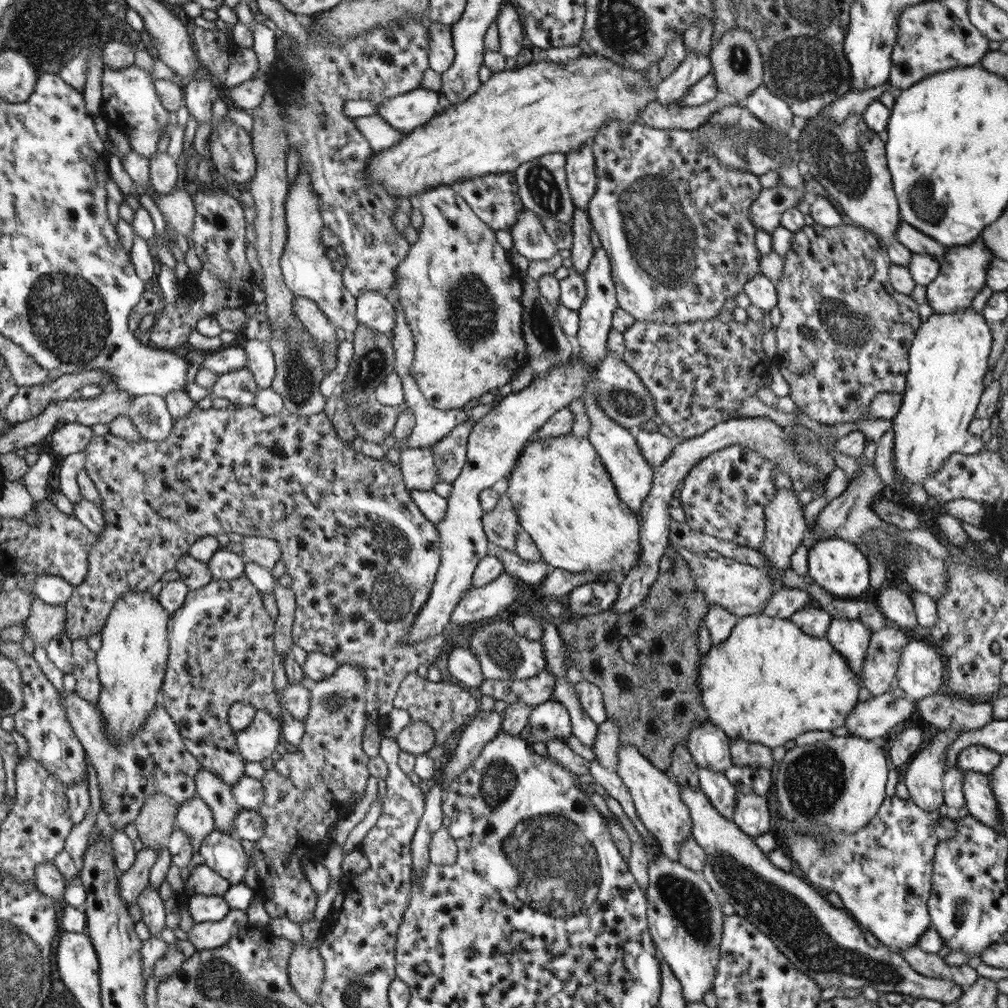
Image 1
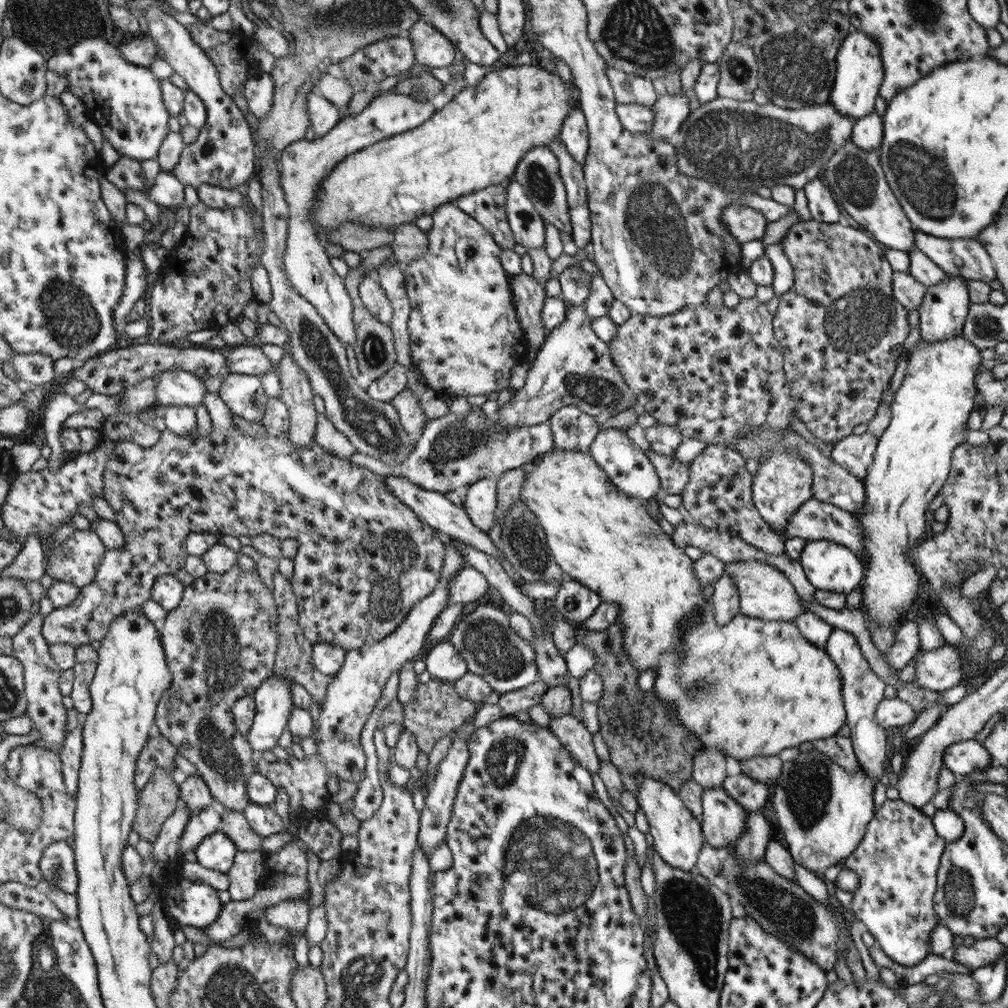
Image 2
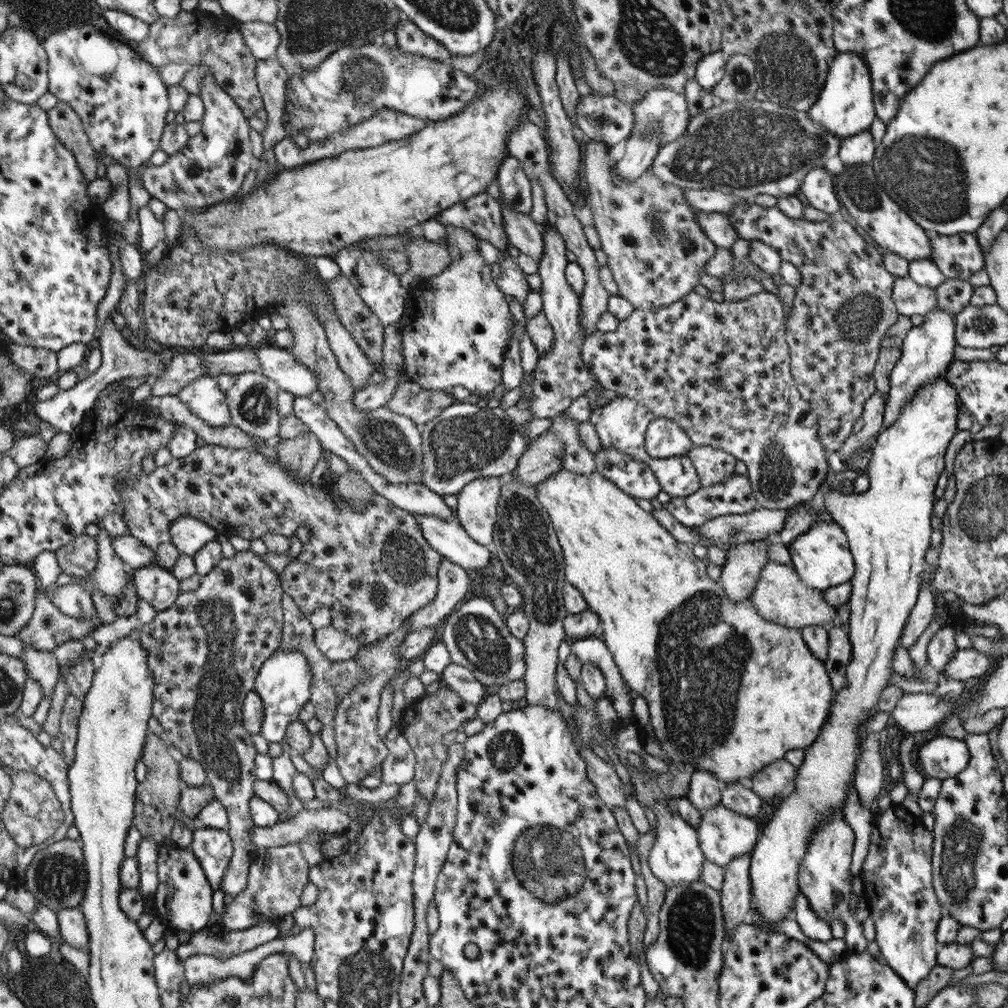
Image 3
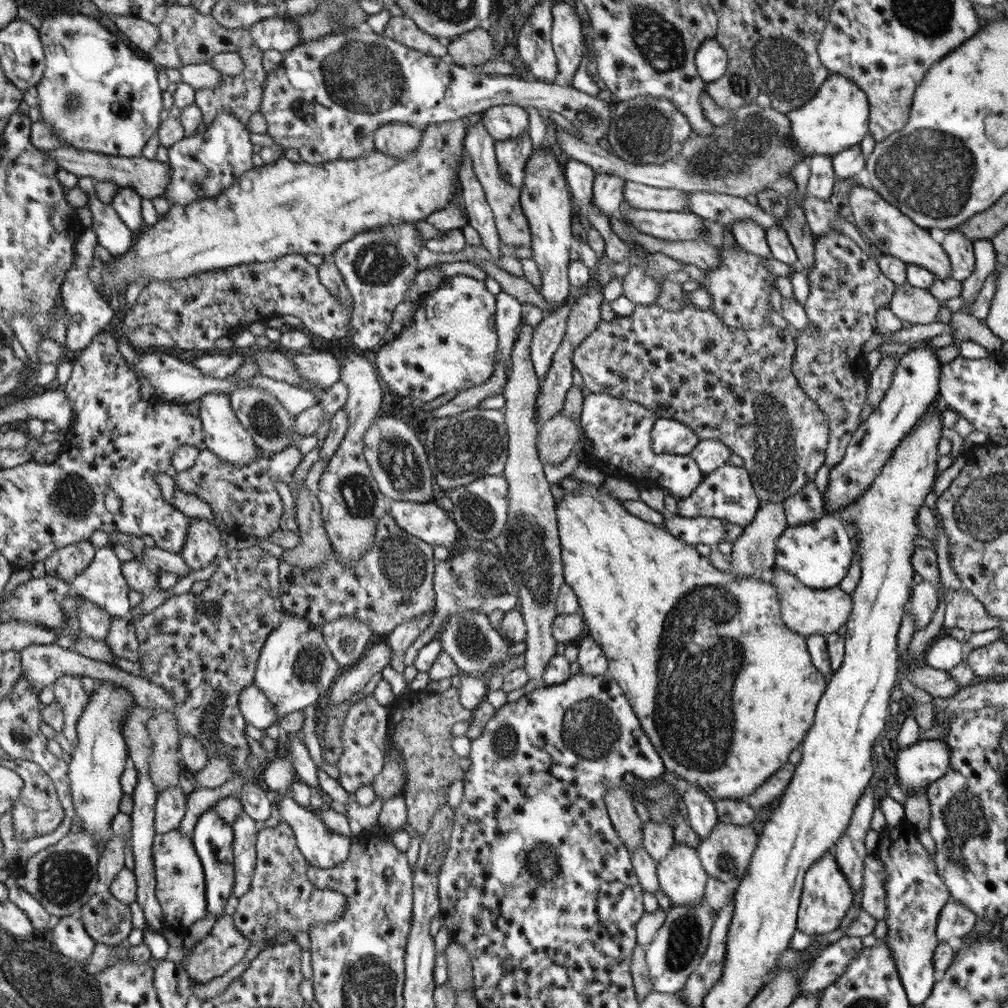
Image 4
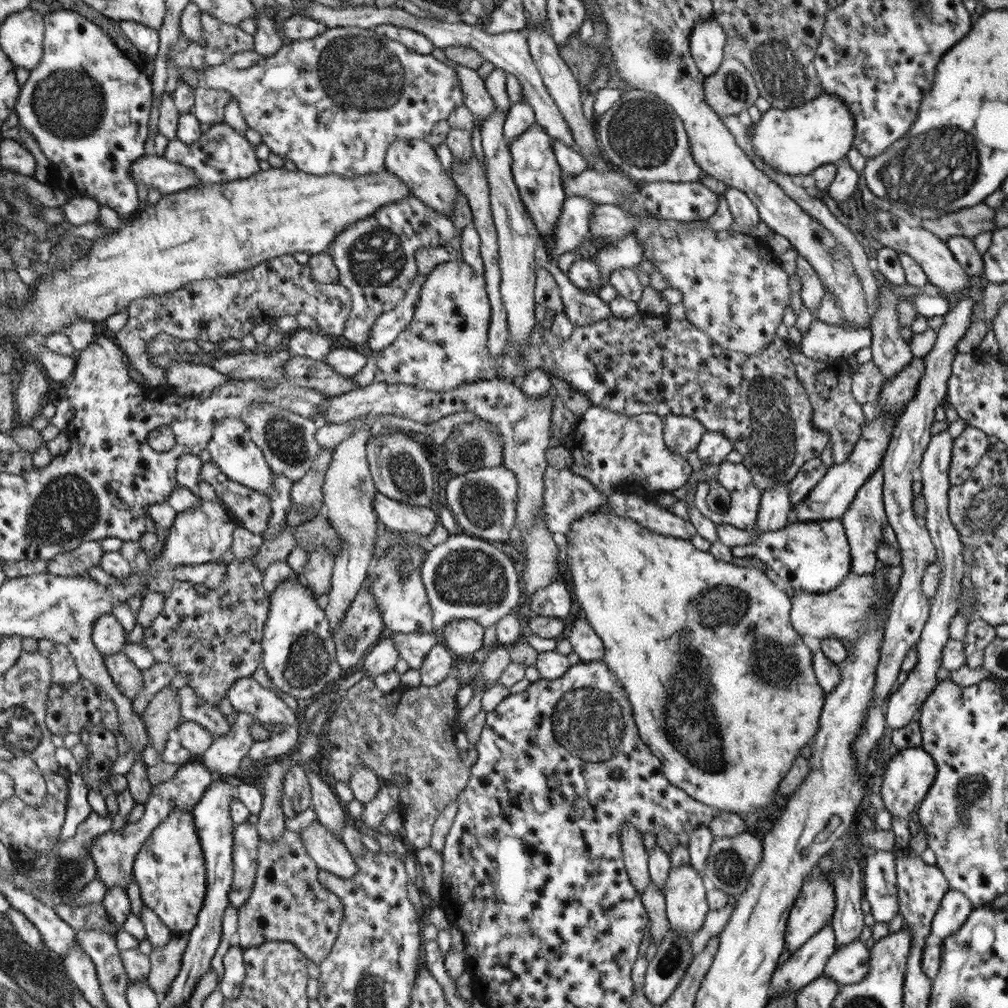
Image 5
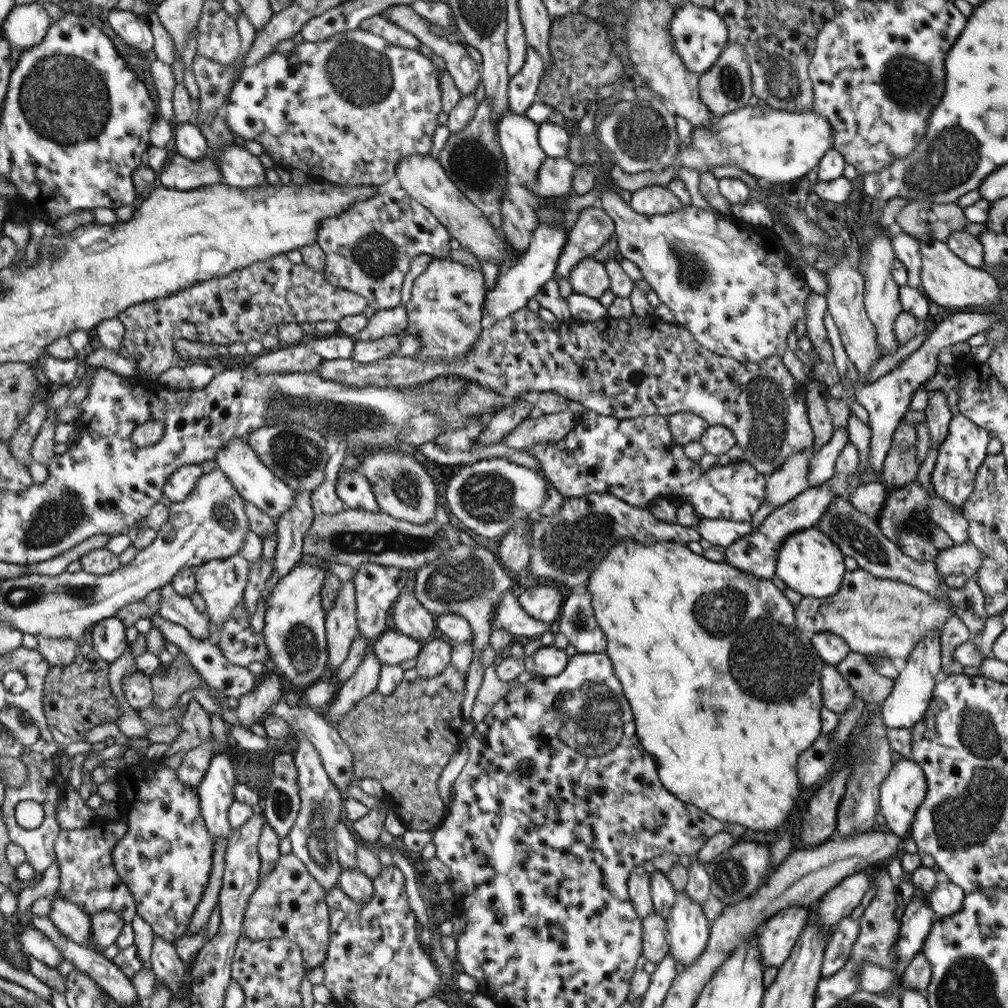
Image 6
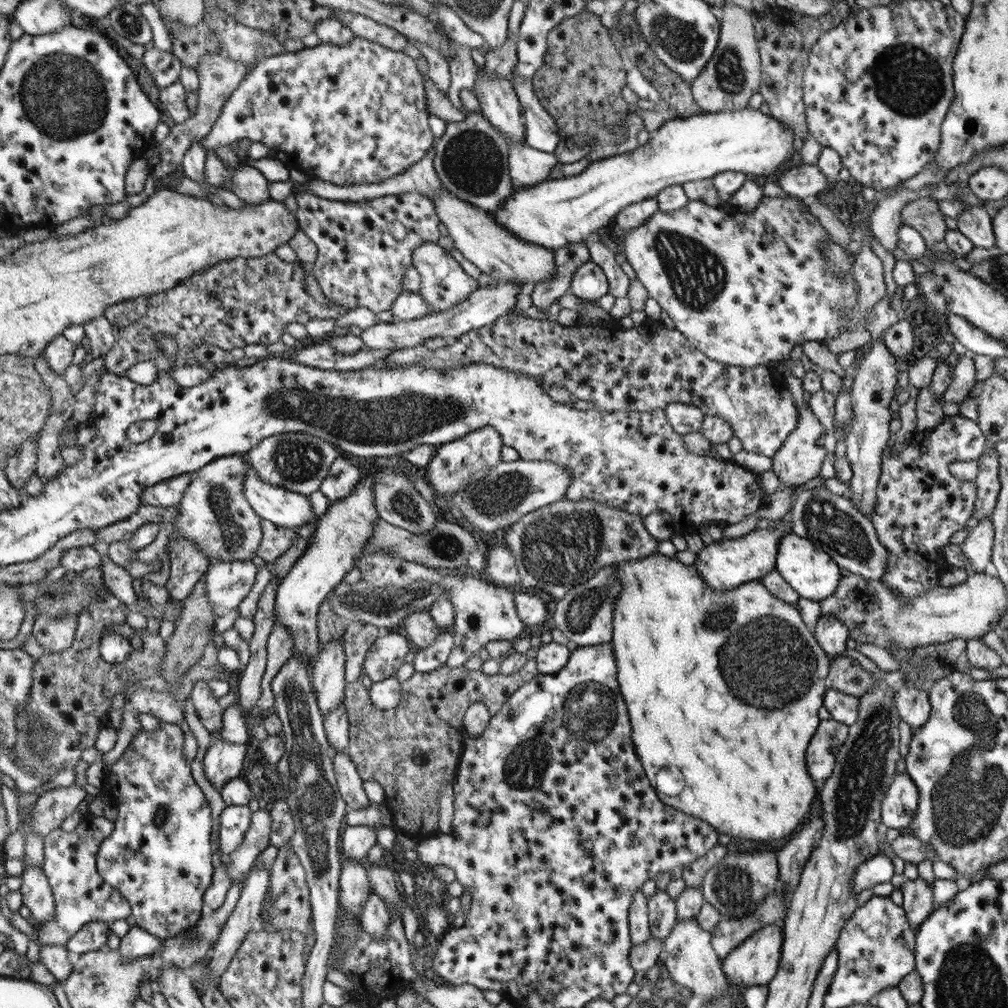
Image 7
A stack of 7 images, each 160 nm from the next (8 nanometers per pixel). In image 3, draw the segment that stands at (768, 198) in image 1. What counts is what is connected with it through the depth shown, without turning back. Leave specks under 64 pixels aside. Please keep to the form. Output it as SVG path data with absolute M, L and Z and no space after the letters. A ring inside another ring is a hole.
M698 211L696 213L696 223L704 231L704 235L717 247L730 249L737 238L740 238L738 229L732 227L727 213Z

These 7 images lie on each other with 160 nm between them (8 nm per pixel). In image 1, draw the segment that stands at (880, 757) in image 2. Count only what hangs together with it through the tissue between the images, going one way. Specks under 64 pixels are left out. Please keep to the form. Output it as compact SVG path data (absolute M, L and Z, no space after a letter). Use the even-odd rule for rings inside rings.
M834 618L825 638L829 640L834 651L846 658L846 663L852 667L852 673L861 679L871 636L871 630L859 620Z

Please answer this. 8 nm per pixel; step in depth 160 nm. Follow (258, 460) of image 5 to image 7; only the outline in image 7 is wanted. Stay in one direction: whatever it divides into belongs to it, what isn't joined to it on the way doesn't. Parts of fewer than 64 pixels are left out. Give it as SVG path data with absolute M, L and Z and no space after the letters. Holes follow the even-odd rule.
M248 460L247 462L244 494L261 519L293 530L313 520L315 514L312 512L312 505L307 495L264 482L258 471L249 464Z

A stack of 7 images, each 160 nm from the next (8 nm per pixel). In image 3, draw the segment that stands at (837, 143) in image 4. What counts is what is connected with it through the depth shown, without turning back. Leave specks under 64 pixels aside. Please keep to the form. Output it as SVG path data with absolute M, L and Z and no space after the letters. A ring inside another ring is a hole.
M855 52L838 53L830 65L826 82L820 91L818 100L807 110L807 113L814 122L817 122L838 138L842 138L842 140L854 136L862 130L869 130L875 116L875 104L871 74L864 59Z

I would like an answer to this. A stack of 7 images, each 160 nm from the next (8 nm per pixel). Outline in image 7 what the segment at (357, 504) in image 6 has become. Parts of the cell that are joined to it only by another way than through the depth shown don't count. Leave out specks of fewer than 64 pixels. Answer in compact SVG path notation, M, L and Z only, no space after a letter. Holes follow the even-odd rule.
M338 456L332 463L327 478L320 485L319 491L332 501L349 497L362 478L360 469L350 461Z

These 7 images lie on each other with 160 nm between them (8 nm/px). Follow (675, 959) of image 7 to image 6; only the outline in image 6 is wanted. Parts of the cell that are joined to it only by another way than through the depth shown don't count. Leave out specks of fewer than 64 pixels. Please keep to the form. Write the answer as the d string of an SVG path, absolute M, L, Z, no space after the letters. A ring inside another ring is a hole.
M685 890L676 894L675 905L666 917L669 954L675 958L679 970L683 970L704 952L712 922L706 919L702 905L694 902Z

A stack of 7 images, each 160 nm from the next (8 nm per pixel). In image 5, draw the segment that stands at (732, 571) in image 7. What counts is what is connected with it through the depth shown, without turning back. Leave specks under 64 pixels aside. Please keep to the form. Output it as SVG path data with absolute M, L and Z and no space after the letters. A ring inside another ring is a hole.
M902 410L899 412L881 412L870 425L863 425L860 430L860 439L858 439L858 443L856 443L848 460L839 465L832 465L827 469L827 473L815 488L806 495L804 500L799 502L799 505L792 508L789 522L840 519L854 500L857 490L883 462L885 450L892 440L893 428L901 412Z

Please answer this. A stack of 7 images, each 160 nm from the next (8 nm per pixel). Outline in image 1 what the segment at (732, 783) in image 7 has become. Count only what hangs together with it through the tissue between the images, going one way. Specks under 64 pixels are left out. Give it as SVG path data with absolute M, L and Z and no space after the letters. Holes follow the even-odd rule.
M570 433L550 439L532 438L523 447L508 481L506 494L514 505L518 522L534 539L542 552L542 560L552 569L591 572L605 580L610 572L624 572L627 576L637 565L641 553L639 515L619 497L605 463L587 439ZM761 613L741 617L731 632L722 644L712 644L708 654L700 656L700 676L696 685L701 689L707 721L721 728L733 740L741 738L759 742L771 749L795 741L800 734L810 730L831 731L845 726L846 717L861 700L861 679L852 673L846 658L834 651L828 639L805 634L790 619Z

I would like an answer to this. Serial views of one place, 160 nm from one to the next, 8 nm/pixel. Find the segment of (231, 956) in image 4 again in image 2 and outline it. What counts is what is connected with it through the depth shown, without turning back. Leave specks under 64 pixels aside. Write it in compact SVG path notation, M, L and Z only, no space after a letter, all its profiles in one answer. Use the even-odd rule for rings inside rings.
M303 897L279 902L265 909L265 914L269 925L290 930L295 935L303 934L311 922Z

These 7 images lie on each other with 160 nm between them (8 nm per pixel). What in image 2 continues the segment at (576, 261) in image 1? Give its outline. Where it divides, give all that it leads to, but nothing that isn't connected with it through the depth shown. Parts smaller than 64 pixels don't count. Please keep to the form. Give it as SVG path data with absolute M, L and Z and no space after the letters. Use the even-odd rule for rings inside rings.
M561 136L547 146L558 159L560 178L567 193L569 216L572 224L572 239L579 250L592 242L591 214L588 205L587 187L583 168L568 154Z

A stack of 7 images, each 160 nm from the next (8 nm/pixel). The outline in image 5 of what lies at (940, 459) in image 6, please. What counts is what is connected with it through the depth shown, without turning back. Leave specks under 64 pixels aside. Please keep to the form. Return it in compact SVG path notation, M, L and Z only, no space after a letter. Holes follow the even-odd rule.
M966 424L964 430L956 440L953 440L951 461L948 471L950 486L958 486L964 482L975 466L980 462L993 440L979 428Z

